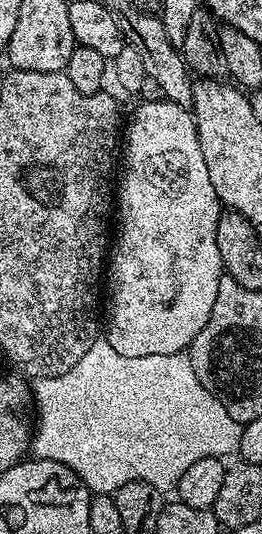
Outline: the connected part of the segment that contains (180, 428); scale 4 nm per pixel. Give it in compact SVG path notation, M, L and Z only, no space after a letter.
M102 336L95 340L92 348L88 348L88 352L84 352L82 359L68 372L55 378L37 379L32 386L32 402L33 405L38 405L38 427L33 427L32 430L33 457L56 460L60 464L64 464L76 474L91 495L108 494L112 496L129 482L152 484L160 492L173 491L178 485L180 476L184 476L184 472L188 472L188 467L196 464L196 460L225 459L226 454L233 455L238 449L242 435L242 426L236 420L232 420L232 416L224 408L224 404L220 404L220 400L216 400L211 394L203 390L189 357L185 353L165 354L164 356L136 356L135 358L120 356L120 352L116 352L116 348L112 348L110 341Z

